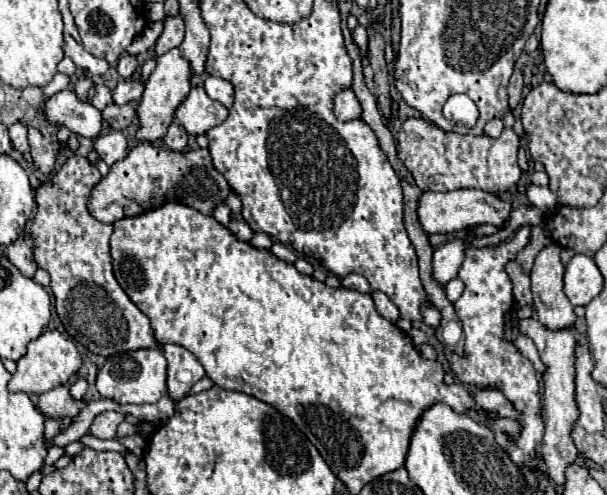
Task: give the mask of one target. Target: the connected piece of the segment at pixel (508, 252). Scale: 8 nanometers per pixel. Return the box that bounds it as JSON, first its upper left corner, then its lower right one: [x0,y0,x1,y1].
[446,225,544,469]

